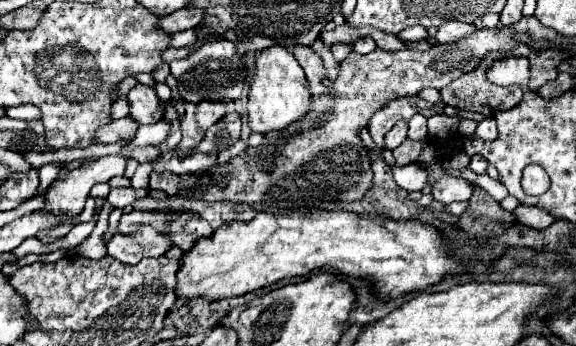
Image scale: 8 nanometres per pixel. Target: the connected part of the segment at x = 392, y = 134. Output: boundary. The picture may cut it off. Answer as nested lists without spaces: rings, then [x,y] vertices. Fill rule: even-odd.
[[[399,122],[395,128],[391,128],[387,134],[385,134],[385,140],[383,140],[383,148],[385,150],[395,150],[397,146],[401,146],[401,142],[407,138],[407,122]]]

